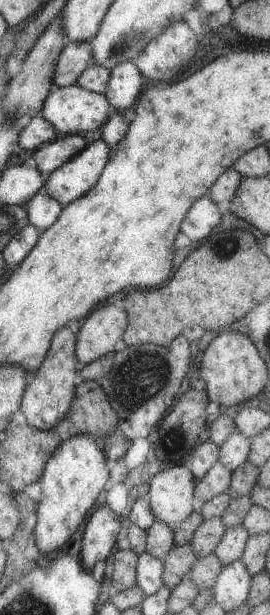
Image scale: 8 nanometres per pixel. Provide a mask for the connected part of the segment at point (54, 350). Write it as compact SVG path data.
M67 326L58 328L51 338L44 360L40 363L38 370L34 372L32 380L25 384L19 402L19 411L24 415L28 426L38 430L48 430L54 424L58 424L60 420L64 420L64 416L68 414L75 388L83 381L80 375L74 371L77 362L74 347L75 334L70 332Z

